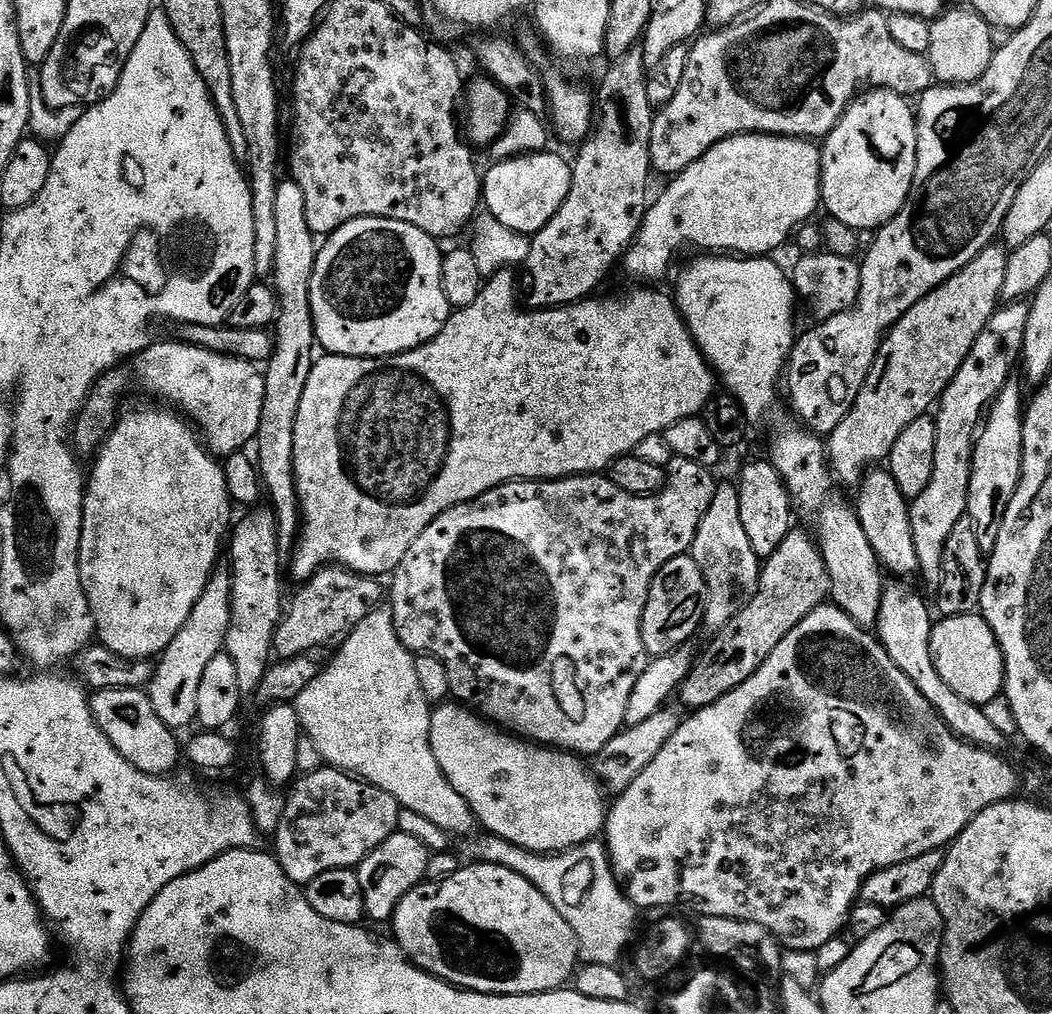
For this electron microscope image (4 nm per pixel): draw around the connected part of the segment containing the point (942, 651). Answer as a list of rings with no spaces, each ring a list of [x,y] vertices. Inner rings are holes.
[[[973,614],[937,619],[932,626],[930,654],[934,658],[934,666],[938,666],[938,674],[942,674],[942,682],[946,682],[950,690],[958,690],[966,702],[983,706],[991,699],[1001,699],[1004,655],[998,646],[998,638],[994,638],[994,630],[990,630],[983,616]]]

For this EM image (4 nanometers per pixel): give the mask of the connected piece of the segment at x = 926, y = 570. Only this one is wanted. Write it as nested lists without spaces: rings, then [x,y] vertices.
[[[1008,302],[997,307],[982,334],[978,334],[974,350],[966,354],[966,362],[962,362],[958,374],[954,374],[950,386],[946,386],[940,395],[935,409],[938,438],[934,446],[934,474],[930,474],[926,490],[922,490],[922,494],[918,494],[918,498],[910,504],[910,526],[914,530],[914,546],[918,546],[920,572],[931,586],[939,585],[942,578],[944,551],[950,530],[954,530],[958,518],[968,511],[968,487],[976,438],[992,401],[1009,383],[1013,377],[1012,366],[1021,359],[1028,310],[1029,305],[1024,302]]]

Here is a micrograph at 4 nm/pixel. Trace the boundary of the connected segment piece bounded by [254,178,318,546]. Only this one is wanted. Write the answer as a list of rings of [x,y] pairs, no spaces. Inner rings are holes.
[[[281,179],[274,211],[278,221],[278,246],[270,280],[280,300],[280,313],[274,325],[275,352],[268,359],[264,372],[266,398],[262,402],[262,422],[258,422],[254,441],[254,448],[257,448],[254,460],[259,467],[263,491],[272,498],[270,504],[276,514],[280,543],[288,546],[299,537],[302,527],[300,491],[294,474],[294,422],[298,418],[302,393],[306,391],[306,378],[310,378],[314,363],[312,351],[318,348],[310,306],[310,282],[316,265],[318,238],[310,230],[310,222],[306,222],[306,198],[295,180]]]

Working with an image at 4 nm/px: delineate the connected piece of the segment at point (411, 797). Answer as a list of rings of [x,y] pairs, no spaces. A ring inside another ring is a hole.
[[[381,606],[369,610],[366,618],[358,622],[356,629],[335,652],[336,657],[323,665],[318,678],[314,678],[314,682],[310,682],[310,686],[306,686],[306,690],[302,690],[294,702],[300,715],[303,735],[310,737],[314,746],[318,746],[325,765],[339,768],[341,772],[358,776],[386,790],[386,794],[400,803],[401,809],[408,811],[409,808],[414,815],[429,820],[434,827],[444,832],[464,836],[478,828],[478,821],[470,806],[462,794],[450,786],[446,774],[438,766],[438,758],[434,758],[430,742],[433,709],[422,694],[422,686],[418,686],[416,656],[402,644],[394,630],[391,607]]]

